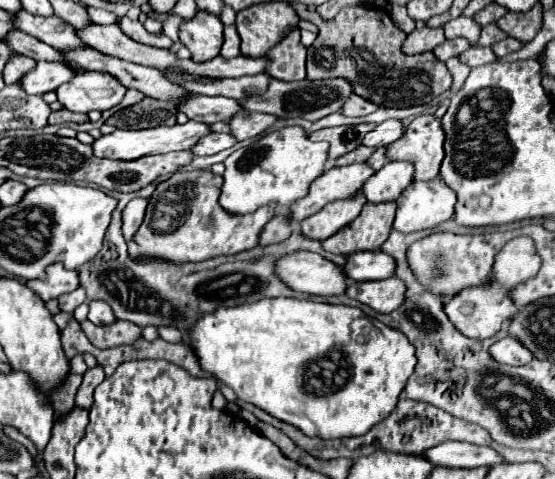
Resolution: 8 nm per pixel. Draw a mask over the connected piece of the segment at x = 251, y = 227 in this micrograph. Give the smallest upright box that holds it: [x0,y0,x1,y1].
[128,171,276,261]

